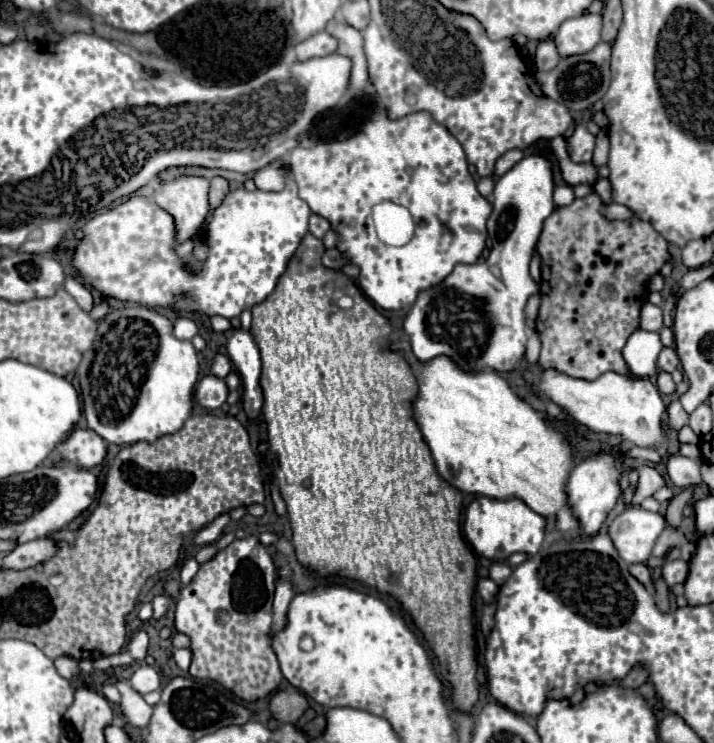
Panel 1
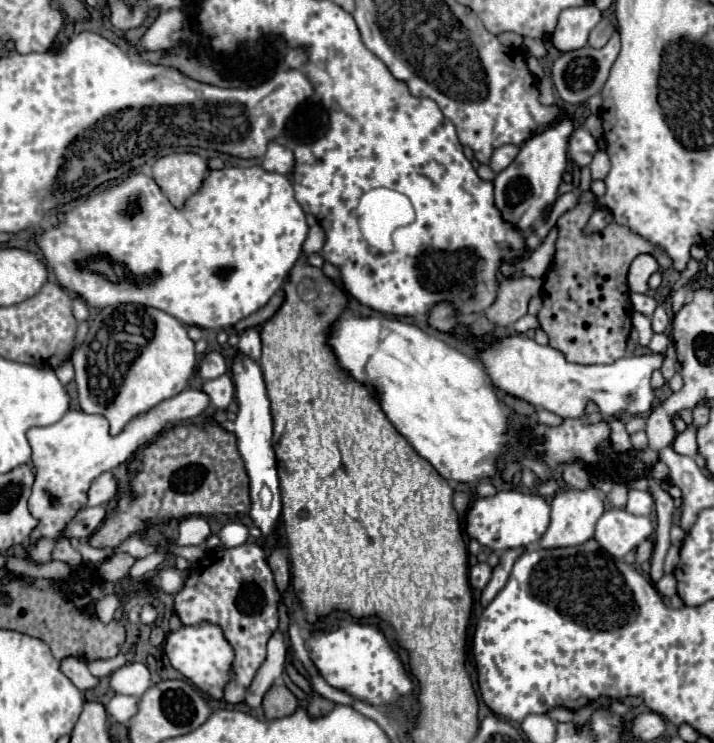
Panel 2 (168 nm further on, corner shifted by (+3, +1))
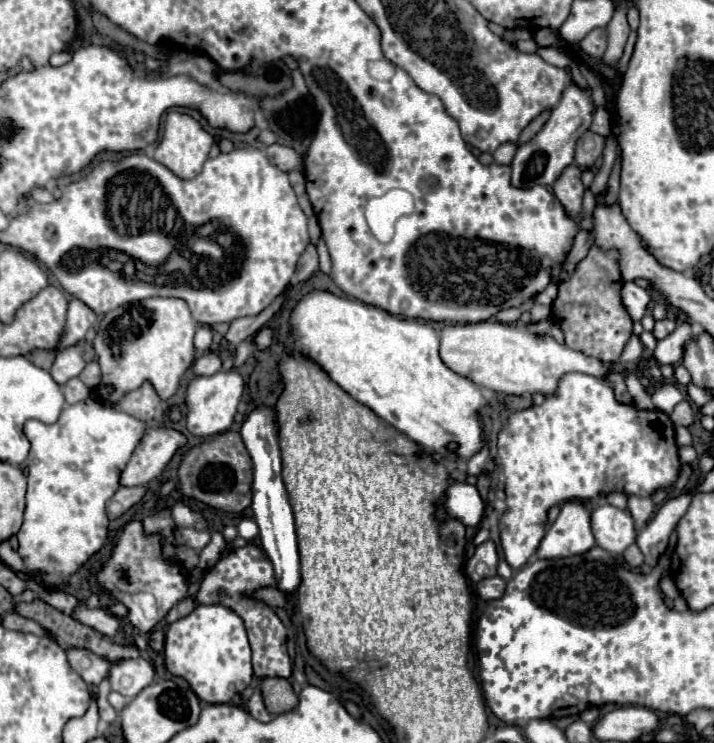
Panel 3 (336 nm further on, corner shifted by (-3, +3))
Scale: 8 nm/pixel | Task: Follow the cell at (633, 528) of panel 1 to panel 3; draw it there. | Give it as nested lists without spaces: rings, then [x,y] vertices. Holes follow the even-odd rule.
[[[601,503],[591,511],[591,531],[595,543],[613,555],[621,555],[637,539],[629,511]]]

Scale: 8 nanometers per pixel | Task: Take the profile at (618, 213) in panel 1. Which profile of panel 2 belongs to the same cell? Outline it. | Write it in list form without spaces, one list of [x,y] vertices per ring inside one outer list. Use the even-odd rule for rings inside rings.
[[[597,209],[597,211],[591,215],[591,219],[589,219],[587,227],[585,227],[585,233],[601,231],[601,229],[605,229],[605,225],[609,225],[611,221],[613,221],[613,215],[611,215],[609,211],[605,211],[605,209]]]

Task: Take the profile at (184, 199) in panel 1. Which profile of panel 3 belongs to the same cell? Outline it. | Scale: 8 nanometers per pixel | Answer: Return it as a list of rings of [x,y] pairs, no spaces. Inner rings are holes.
[[[169,111],[165,117],[163,139],[155,149],[155,161],[169,167],[181,179],[193,179],[203,169],[203,163],[209,157],[211,145],[213,145],[213,137],[201,127],[201,123],[197,119],[193,119],[189,113]]]

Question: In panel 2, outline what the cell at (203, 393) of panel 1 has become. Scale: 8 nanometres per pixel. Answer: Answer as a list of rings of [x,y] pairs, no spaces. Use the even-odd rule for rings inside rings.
[[[185,389],[177,397],[171,397],[169,401],[163,401],[155,409],[151,409],[145,415],[135,417],[117,437],[109,437],[109,423],[101,415],[87,415],[83,411],[69,409],[63,419],[59,419],[55,425],[49,427],[33,427],[27,433],[29,445],[33,449],[33,465],[37,471],[37,481],[33,485],[33,495],[29,499],[29,511],[33,517],[39,519],[39,527],[31,533],[29,543],[35,543],[39,537],[47,539],[59,539],[57,547],[53,551],[53,560],[65,563],[73,562],[73,548],[70,541],[61,537],[61,531],[65,523],[77,513],[77,509],[85,507],[87,501],[87,489],[91,481],[111,471],[113,467],[125,463],[135,451],[139,451],[145,443],[155,439],[159,431],[167,423],[193,419],[209,409],[209,395],[203,389]],[[49,491],[49,495],[45,493]],[[51,497],[59,499],[59,505],[51,505]]]

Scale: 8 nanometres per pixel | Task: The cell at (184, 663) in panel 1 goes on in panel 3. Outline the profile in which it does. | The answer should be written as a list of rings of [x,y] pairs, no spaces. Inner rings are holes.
[[[221,603],[213,605],[197,605],[187,617],[169,625],[165,635],[165,665],[171,675],[183,677],[195,695],[199,695],[205,703],[229,703],[233,695],[241,693],[245,687],[253,683],[253,669],[251,669],[251,647],[247,641],[247,631],[243,619],[235,615],[229,607]]]

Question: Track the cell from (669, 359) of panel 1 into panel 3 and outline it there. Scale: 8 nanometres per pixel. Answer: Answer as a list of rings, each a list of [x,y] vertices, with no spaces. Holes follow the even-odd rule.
[[[661,319],[661,321],[655,321],[653,335],[655,335],[657,339],[663,339],[663,337],[667,337],[675,327],[677,327],[677,321],[673,321],[673,319]]]

